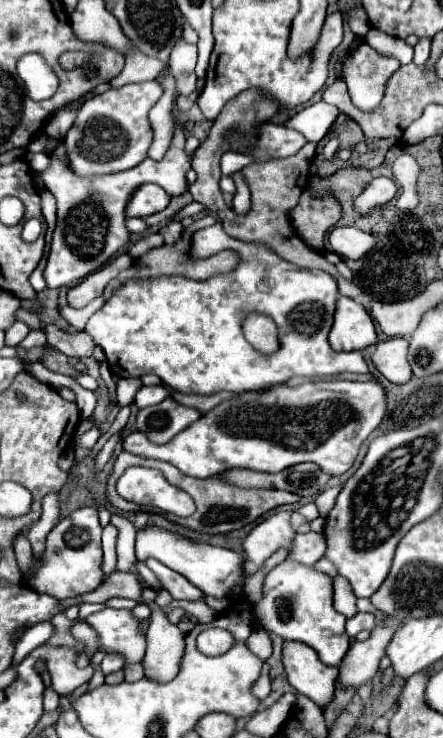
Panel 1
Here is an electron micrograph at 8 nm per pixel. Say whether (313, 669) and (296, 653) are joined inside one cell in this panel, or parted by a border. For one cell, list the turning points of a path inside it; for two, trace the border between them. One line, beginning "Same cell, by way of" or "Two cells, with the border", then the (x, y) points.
Same cell, by way of (301, 667)

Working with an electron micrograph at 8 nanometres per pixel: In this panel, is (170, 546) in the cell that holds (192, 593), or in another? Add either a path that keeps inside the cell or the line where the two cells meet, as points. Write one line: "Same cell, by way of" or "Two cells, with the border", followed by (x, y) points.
Two cells, with the border (145, 562), (148, 558), (159, 560), (168, 568), (174, 570), (174, 572), (182, 574), (184, 578), (187, 578), (194, 586), (197, 586), (205, 596)

